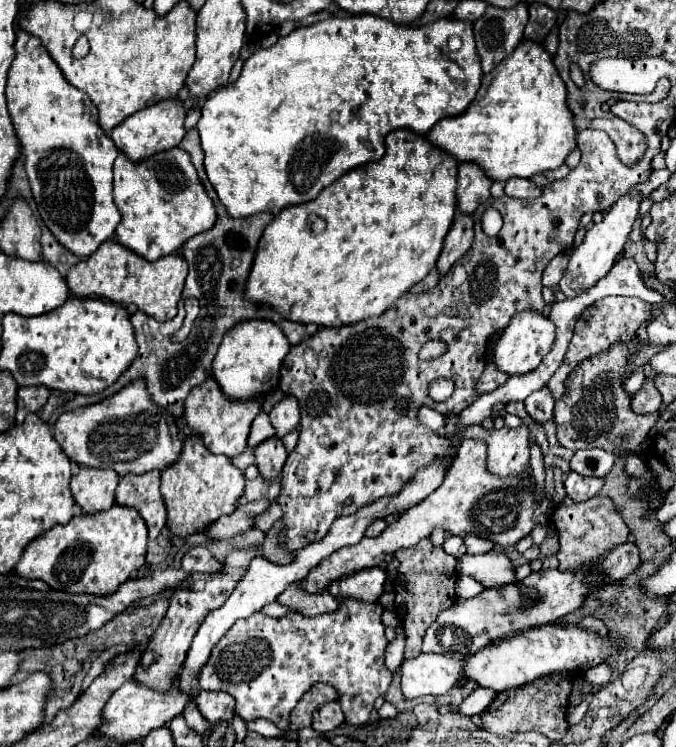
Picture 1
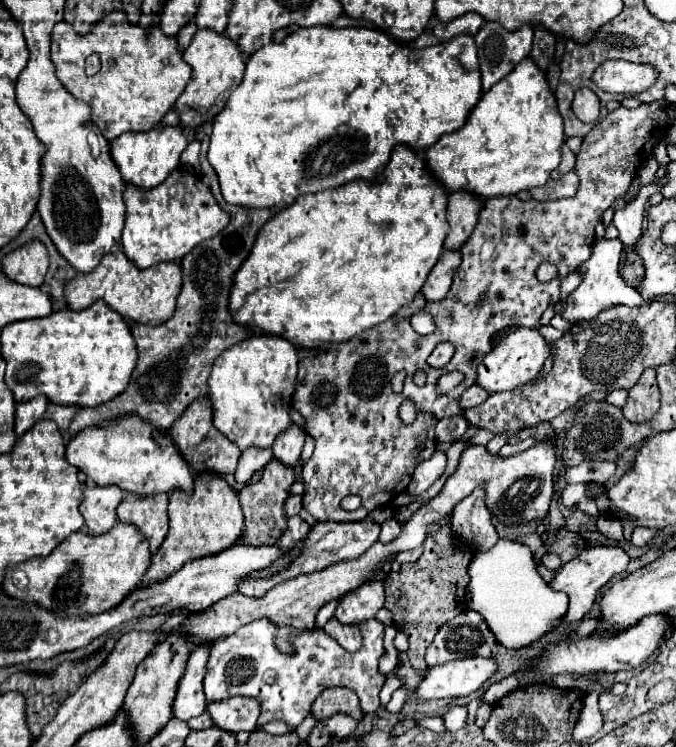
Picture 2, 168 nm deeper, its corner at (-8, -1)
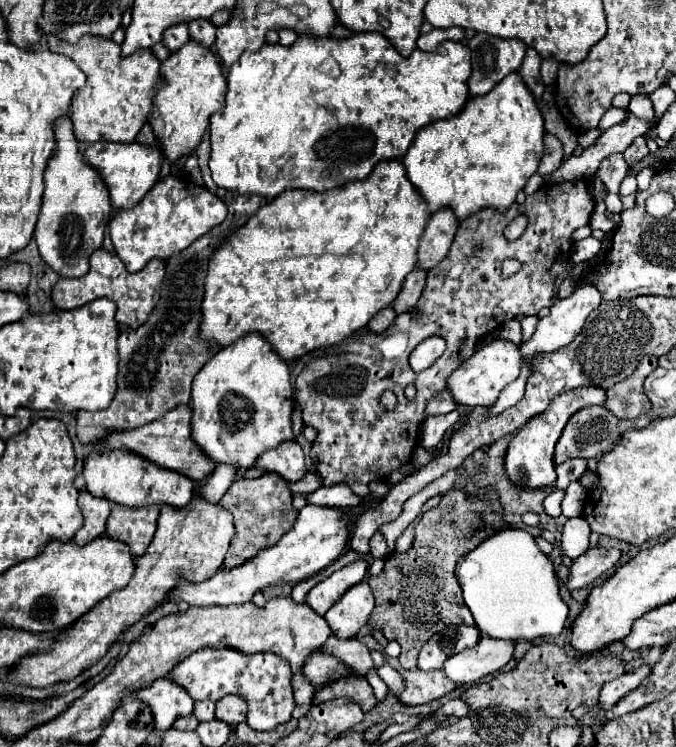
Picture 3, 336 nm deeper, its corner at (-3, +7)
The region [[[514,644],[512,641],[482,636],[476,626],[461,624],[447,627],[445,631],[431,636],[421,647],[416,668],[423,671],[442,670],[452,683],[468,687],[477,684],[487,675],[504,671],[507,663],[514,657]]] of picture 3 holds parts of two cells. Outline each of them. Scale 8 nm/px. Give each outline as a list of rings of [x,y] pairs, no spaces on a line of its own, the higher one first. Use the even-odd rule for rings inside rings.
[[[461,624],[447,627],[445,631],[431,636],[421,647],[416,668],[423,671],[442,670],[443,662],[450,655],[475,647],[481,636],[482,633],[476,626]]]
[[[481,636],[475,647],[450,655],[443,662],[443,674],[456,685],[468,687],[477,684],[487,675],[504,671],[514,657],[514,644],[512,641]]]

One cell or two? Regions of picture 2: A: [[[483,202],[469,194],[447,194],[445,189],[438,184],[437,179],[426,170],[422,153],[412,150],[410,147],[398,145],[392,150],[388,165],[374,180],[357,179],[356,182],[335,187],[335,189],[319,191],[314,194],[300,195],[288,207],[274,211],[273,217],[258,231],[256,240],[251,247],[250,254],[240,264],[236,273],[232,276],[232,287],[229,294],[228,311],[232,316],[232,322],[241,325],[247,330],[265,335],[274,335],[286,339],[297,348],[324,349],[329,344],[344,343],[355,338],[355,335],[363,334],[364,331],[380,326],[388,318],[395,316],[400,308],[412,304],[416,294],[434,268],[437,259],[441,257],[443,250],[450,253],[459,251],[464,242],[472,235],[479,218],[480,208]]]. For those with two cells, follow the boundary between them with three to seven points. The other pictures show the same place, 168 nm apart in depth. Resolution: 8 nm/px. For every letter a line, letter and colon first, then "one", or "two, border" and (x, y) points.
A: two, border (449, 194), (447, 196), (445, 212), (448, 229), (441, 244), (443, 249)

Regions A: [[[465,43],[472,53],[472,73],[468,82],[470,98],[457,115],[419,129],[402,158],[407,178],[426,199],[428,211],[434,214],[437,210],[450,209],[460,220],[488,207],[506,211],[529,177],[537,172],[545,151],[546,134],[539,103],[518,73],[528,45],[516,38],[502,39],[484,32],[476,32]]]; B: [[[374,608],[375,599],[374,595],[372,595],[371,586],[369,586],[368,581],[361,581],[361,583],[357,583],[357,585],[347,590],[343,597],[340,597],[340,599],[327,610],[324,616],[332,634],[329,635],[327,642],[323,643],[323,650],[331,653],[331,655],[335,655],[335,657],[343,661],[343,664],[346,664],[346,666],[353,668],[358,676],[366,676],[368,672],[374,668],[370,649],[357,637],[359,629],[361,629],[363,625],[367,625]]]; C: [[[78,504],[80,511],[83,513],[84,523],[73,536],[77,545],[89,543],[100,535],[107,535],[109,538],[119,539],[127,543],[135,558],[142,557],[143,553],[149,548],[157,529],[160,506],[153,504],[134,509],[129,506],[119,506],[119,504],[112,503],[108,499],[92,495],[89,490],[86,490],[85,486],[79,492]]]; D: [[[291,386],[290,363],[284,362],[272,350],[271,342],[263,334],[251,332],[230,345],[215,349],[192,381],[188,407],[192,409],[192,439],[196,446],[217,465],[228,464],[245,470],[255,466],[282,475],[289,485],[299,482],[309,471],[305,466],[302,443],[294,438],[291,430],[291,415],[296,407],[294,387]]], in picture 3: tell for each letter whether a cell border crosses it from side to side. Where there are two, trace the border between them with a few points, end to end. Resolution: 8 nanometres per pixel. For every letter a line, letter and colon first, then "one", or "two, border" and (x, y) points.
A: two, border (517, 71), (515, 70), (507, 74), (484, 94), (470, 97)
B: two, border (332, 634), (339, 638), (356, 636)
C: two, border (113, 503), (110, 513), (106, 518), (104, 534)
D: two, border (294, 438), (282, 441), (265, 450), (253, 463), (254, 465)

